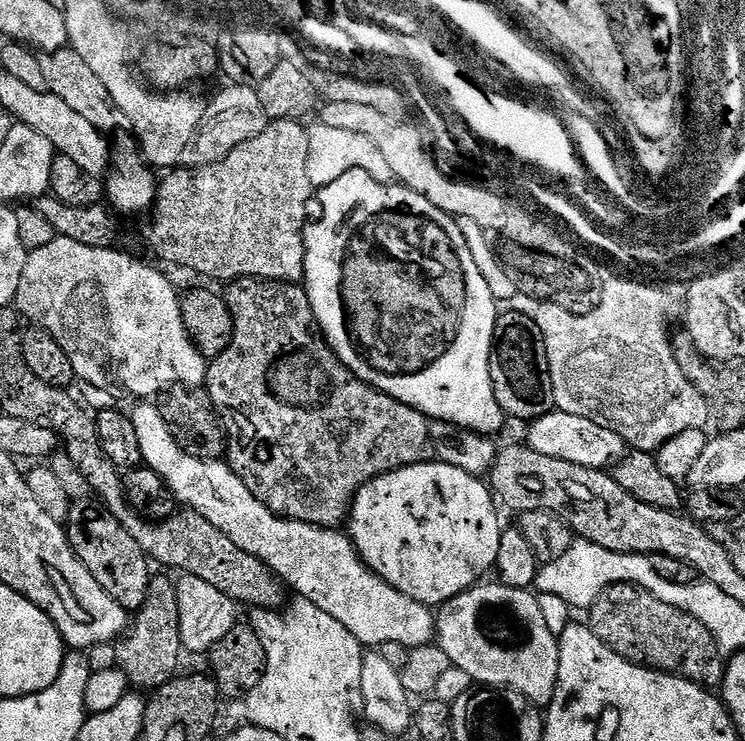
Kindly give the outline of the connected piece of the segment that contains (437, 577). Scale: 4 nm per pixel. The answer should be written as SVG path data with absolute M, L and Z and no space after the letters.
M429 462L387 472L362 486L352 501L346 528L360 559L390 582L394 590L419 604L439 606L476 587L487 577L484 576L487 572L495 569L502 531L496 508L491 487L481 477L466 474L458 466Z

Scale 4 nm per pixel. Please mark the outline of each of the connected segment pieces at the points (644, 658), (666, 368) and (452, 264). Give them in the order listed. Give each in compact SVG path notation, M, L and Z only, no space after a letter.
M614 584L595 600L590 609L590 627L614 654L632 664L654 668L667 676L689 680L709 690L716 690L724 683L725 657L714 642L714 634L690 614L674 606L666 606L658 598L636 587L635 584Z
M608 278L604 281L601 304L588 314L576 316L551 302L537 303L535 308L534 319L546 342L550 382L554 386L554 402L559 411L605 424L614 430L614 434L622 437L629 449L653 454L670 438L686 434L686 430L709 427L710 413L706 398L698 394L676 361L674 340L668 337L668 315L672 312L672 300L662 289L651 288L648 284L635 284L632 280Z
M350 170L349 173L342 174L342 178L319 189L316 202L320 204L322 216L318 222L311 221L304 230L303 283L310 298L312 313L319 322L320 331L341 362L362 382L377 388L379 392L385 392L406 406L417 408L429 421L445 420L475 432L496 434L506 423L504 411L498 406L498 398L494 398L494 386L490 378L490 354L496 329L498 301L490 294L490 286L486 286L486 278L482 278L478 262L474 262L474 254L470 254L470 246L466 246L466 238L459 223L442 210L438 210L434 202L426 202L422 194L404 187L399 182L378 182L364 170Z

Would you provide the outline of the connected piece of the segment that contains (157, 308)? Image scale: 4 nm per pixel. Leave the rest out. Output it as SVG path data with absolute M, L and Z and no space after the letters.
M57 236L50 246L29 252L22 270L22 282L18 282L15 311L27 323L28 320L32 323L29 325L49 332L54 342L66 350L66 358L70 358L70 366L74 366L77 377L100 390L140 396L136 398L156 398L177 386L199 389L205 383L209 361L186 334L175 286L158 269L116 251L115 247L82 246L70 242L70 238Z

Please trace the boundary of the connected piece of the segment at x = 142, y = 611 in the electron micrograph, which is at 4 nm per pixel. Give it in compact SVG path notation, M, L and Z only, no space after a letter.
M155 575L147 591L146 602L134 614L126 635L115 645L116 660L120 671L128 676L129 685L136 690L155 690L169 684L177 675L180 664L180 623L175 581Z

